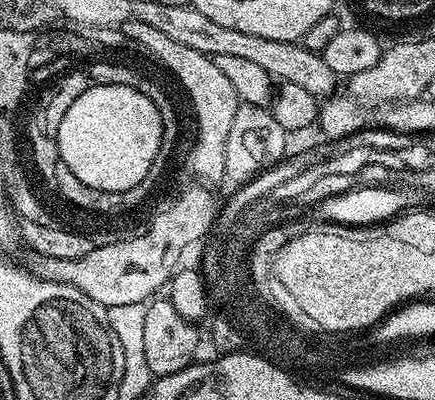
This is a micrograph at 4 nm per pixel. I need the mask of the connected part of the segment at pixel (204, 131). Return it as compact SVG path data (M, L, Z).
M124 22L121 30L128 38L134 39L145 53L154 60L158 59L190 95L190 104L198 115L198 141L190 152L190 168L196 175L203 176L207 185L221 185L226 175L224 149L228 146L228 133L232 131L232 117L236 115L240 103L236 90L232 90L232 82L220 74L220 66L216 66L211 57L188 46L180 46L180 42L172 42L172 38L167 38L160 34L160 30L147 26L144 22Z

